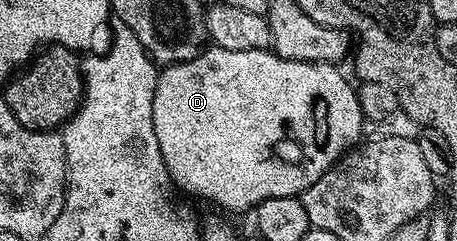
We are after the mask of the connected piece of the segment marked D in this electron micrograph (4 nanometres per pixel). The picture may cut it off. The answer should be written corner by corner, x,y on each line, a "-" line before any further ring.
211,45
187,62
176,62
167,65
159,73
156,92
152,100
152,128
156,128
156,144
160,144
160,156
166,165
169,181
175,182
186,194
194,198
203,198
206,202
215,202
226,210
246,210
258,206
264,200
272,200
276,196
293,198
300,196
324,172
330,169
342,155
359,145
364,127
364,119
360,112
358,95
355,87
346,83
344,75
338,71
337,65
322,62
297,62
296,60
282,59
269,49
254,51
229,51
226,48

